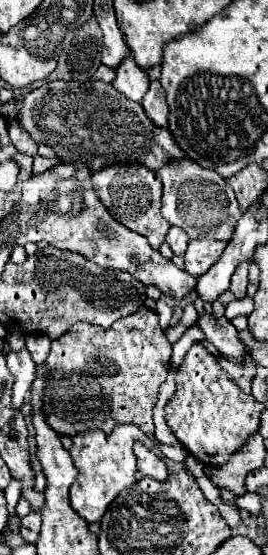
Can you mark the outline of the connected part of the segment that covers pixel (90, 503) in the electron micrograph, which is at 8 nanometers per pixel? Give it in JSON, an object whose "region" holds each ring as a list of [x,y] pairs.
{"region":[[[116,425],[110,435],[104,431],[84,431],[74,435],[72,441],[70,455],[78,467],[78,479],[70,487],[70,505],[88,523],[100,521],[118,493],[136,483],[137,467],[132,445],[139,441],[147,447],[156,448],[159,443],[154,435],[148,437],[136,425]]]}

